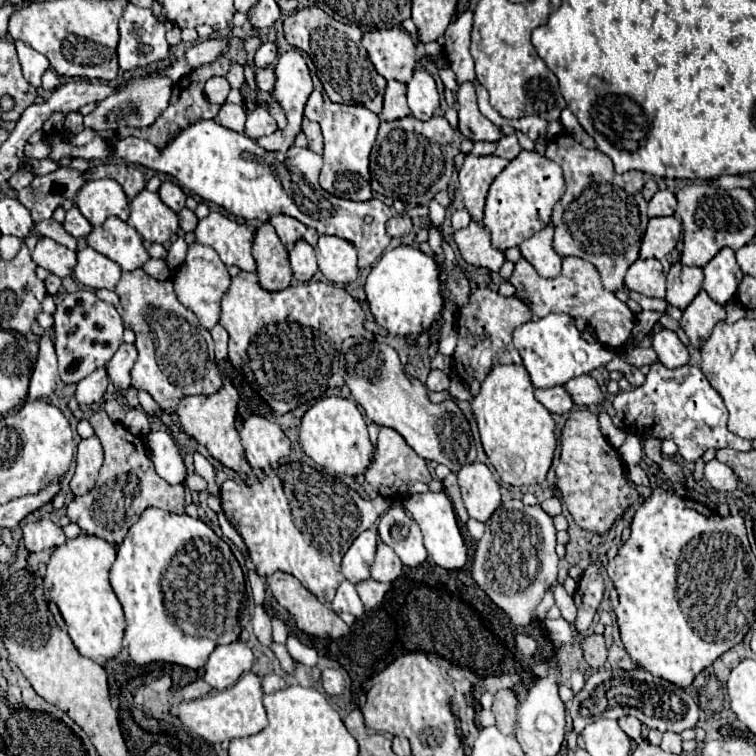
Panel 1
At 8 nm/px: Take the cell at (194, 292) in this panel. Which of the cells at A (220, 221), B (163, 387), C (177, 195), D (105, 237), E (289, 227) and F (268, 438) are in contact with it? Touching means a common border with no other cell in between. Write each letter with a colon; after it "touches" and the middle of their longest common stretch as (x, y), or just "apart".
A: touches (215, 252)
B: touches (188, 308)
C: apart
D: apart
E: apart
F: apart

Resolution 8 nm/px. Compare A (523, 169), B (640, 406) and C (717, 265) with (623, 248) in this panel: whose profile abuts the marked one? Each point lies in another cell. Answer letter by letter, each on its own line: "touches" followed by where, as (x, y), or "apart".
A: touches (564, 184)
B: apart
C: apart

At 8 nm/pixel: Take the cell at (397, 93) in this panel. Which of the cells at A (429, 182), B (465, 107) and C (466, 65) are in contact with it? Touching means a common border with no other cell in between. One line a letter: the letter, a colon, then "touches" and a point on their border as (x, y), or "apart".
A: touches (397, 119)
B: apart
C: apart

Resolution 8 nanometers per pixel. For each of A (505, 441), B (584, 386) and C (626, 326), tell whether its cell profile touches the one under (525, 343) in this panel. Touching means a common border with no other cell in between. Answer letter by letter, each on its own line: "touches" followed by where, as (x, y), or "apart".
A: touches (529, 375)
B: touches (576, 376)
C: touches (555, 312)

